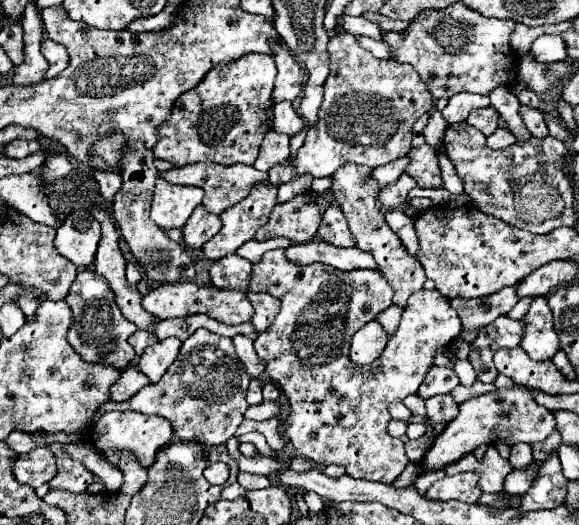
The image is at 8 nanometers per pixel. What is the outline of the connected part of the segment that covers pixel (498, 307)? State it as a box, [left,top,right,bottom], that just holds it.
[451,286,519,330]

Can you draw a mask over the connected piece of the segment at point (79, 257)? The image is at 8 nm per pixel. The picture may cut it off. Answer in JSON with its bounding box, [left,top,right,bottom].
[55,210,101,268]

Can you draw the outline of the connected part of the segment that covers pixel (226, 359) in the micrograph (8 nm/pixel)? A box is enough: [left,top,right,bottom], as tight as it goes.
[93,328,251,446]

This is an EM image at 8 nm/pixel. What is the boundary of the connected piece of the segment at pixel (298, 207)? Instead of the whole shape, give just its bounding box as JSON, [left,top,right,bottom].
[253,194,321,242]

